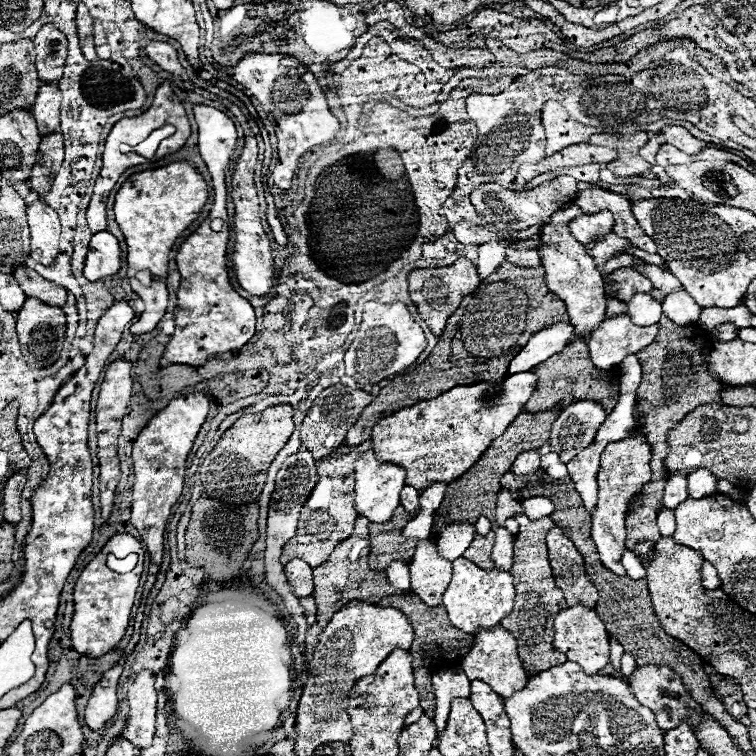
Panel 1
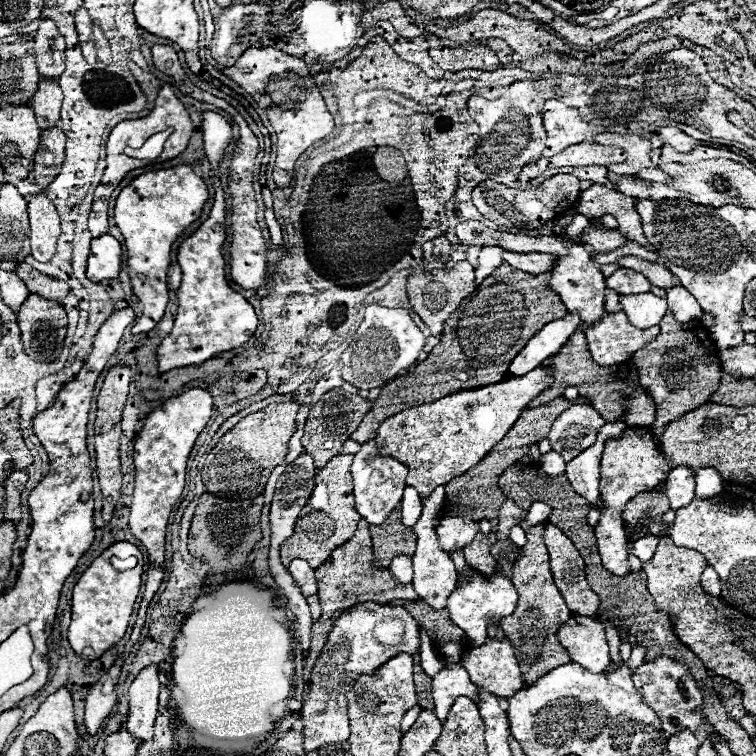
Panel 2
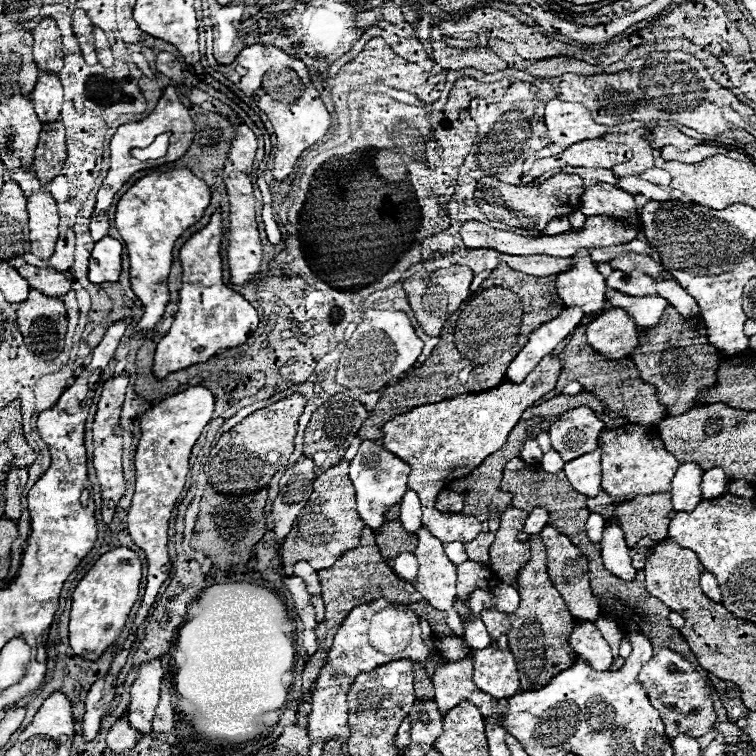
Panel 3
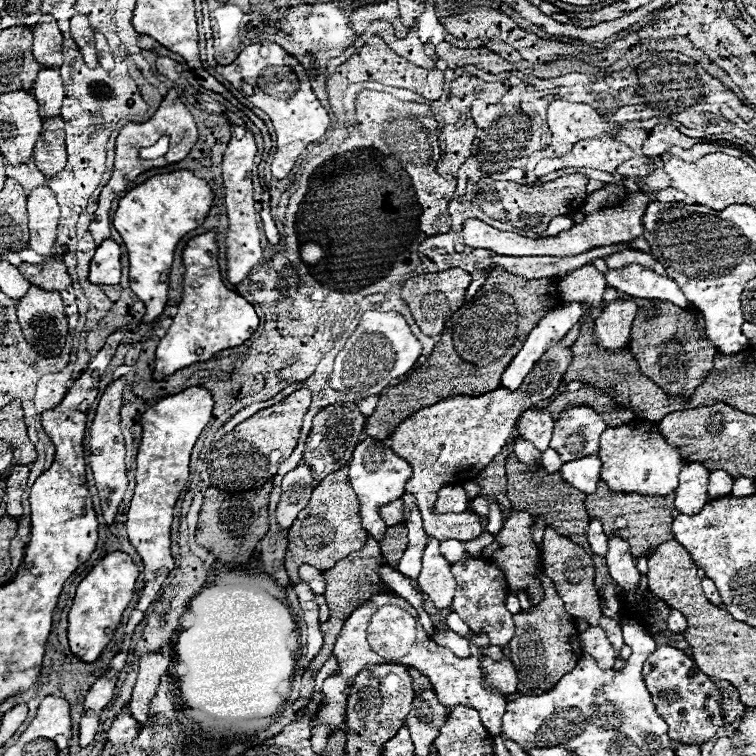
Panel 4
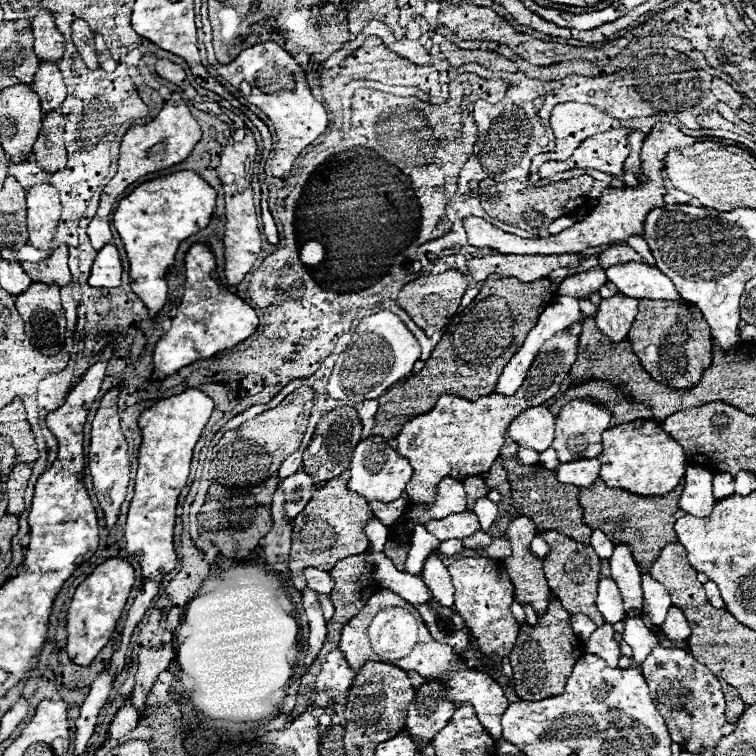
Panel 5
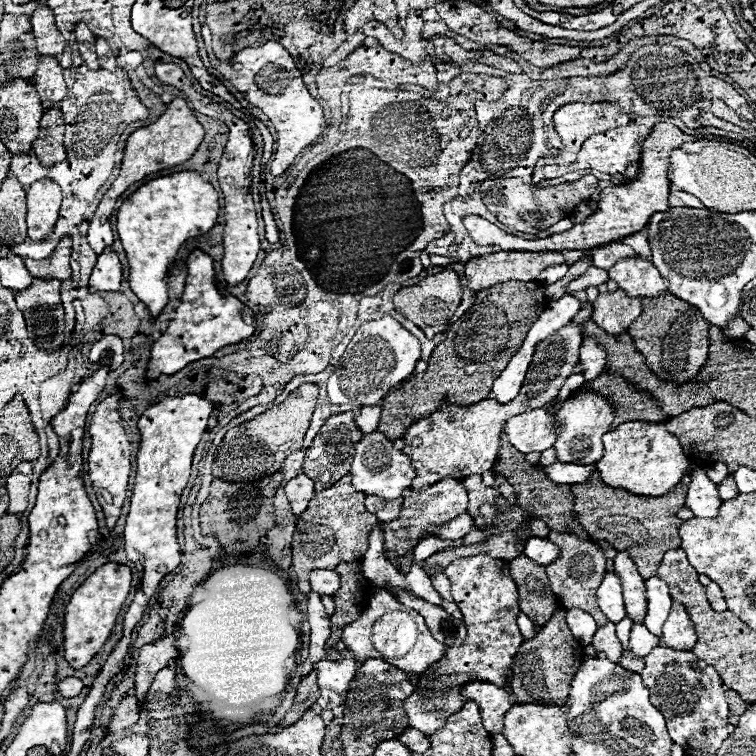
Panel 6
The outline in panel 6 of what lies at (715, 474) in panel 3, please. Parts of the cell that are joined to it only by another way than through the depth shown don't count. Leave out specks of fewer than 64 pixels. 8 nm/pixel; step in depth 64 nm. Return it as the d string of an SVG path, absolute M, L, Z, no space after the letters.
M732 476L724 478L720 484L718 484L718 496L722 500L730 500L730 498L736 498L738 496L738 488L736 488L736 482Z

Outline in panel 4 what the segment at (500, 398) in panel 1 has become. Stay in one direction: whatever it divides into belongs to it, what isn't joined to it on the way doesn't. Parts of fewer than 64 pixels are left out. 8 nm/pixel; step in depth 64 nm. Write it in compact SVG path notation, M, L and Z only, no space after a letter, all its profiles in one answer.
M562 342L552 344L546 354L536 362L534 370L524 378L522 386L518 390L506 390L506 388L498 388L480 396L452 396L446 400L436 402L434 406L426 406L418 412L414 412L412 416L404 418L394 432L390 432L388 440L390 440L390 448L404 460L408 460L414 468L414 474L410 476L410 480L406 482L406 492L416 496L416 502L420 506L422 512L422 520L424 520L424 530L428 536L436 538L436 540L460 540L460 542L468 542L474 540L482 534L482 524L478 520L478 515L470 514L465 511L462 513L449 513L448 515L436 514L434 512L434 502L436 502L436 492L448 484L448 482L468 482L472 476L476 476L482 468L486 468L486 464L502 450L502 446L506 444L506 440L512 436L512 430L516 426L516 420L530 410L536 402L552 396L556 392L556 388L562 382L562 374L566 372L568 364L570 364L572 352L570 346L562 346Z

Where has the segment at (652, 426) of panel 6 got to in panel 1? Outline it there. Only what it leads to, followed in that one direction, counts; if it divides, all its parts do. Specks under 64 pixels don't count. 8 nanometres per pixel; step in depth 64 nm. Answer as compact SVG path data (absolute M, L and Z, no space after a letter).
M630 436L622 442L614 442L614 446L604 448L598 470L598 500L592 514L592 538L596 542L602 564L618 576L626 574L620 564L622 552L626 550L626 508L630 500L640 492L640 488L650 482L650 476L650 446L646 444L646 440Z

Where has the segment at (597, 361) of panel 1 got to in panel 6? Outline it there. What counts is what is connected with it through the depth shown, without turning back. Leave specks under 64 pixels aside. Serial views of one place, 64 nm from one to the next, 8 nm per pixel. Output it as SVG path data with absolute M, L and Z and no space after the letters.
M622 290L600 294L592 306L592 320L612 336L624 334L628 330L628 324L634 322L642 312L640 298L630 298Z

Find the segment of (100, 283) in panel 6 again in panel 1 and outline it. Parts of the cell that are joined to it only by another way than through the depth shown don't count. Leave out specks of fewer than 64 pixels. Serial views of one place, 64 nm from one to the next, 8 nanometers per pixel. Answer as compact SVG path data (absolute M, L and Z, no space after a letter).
M102 230L92 236L88 244L88 256L84 262L84 276L90 282L112 276L120 270L120 244L116 236L108 230Z

